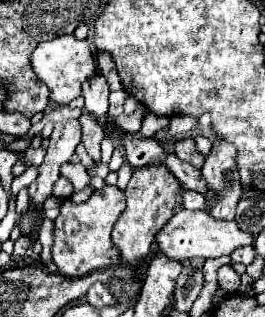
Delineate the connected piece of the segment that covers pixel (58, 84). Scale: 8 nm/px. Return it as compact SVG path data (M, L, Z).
M74 34L58 36L54 40L38 44L38 48L30 56L30 64L38 80L42 80L50 88L50 100L63 105L68 105L74 98L82 96L82 84L86 82L86 78L92 78L98 72L90 40L78 40Z

